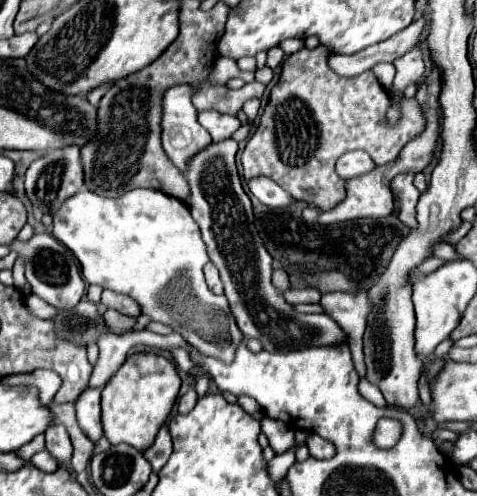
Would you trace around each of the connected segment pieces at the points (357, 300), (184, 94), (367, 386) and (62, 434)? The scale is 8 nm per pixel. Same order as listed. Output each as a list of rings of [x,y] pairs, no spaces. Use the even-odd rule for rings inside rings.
[[[357,291],[357,293],[323,293],[321,305],[327,315],[331,315],[347,333],[351,339],[349,349],[352,361],[360,377],[366,374],[366,365],[363,354],[363,331],[367,325],[367,315],[371,311],[371,299],[367,291]]]
[[[173,85],[163,95],[163,111],[161,111],[163,149],[165,149],[167,157],[173,161],[173,165],[177,169],[181,169],[183,173],[185,173],[187,161],[193,157],[193,153],[205,149],[211,143],[211,135],[197,121],[197,109],[195,109],[195,105],[191,101],[195,91],[197,91],[195,85]]]
[[[360,378],[358,389],[361,395],[374,405],[378,407],[385,407],[385,405],[387,405],[386,400],[379,388],[368,382],[365,378]]]
[[[53,425],[45,433],[45,449],[51,453],[51,457],[57,461],[57,465],[67,465],[73,455],[73,445],[71,439],[65,431],[63,425]]]

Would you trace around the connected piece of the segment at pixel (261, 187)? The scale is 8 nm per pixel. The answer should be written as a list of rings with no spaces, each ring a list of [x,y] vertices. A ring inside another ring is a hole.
[[[253,177],[249,179],[249,189],[251,193],[267,207],[285,207],[293,201],[291,195],[287,195],[277,183],[273,183],[269,177]]]

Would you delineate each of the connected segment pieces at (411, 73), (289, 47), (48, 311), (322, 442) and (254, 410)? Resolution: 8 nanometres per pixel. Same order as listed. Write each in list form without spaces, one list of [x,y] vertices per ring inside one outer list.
[[[415,45],[411,51],[407,51],[399,59],[395,59],[393,63],[397,67],[397,75],[395,75],[395,81],[393,81],[393,87],[391,87],[395,93],[403,93],[405,87],[421,81],[423,71],[425,71],[425,63],[423,63],[419,45]]]
[[[285,39],[285,41],[281,41],[281,43],[279,43],[279,47],[283,49],[283,53],[285,53],[285,55],[293,55],[295,51],[303,49],[303,47],[305,47],[305,43],[303,43],[303,39]]]
[[[31,295],[31,297],[27,297],[27,307],[29,307],[29,311],[35,315],[35,317],[41,317],[41,313],[43,315],[47,315],[49,319],[53,319],[57,313],[59,313],[59,309],[55,309],[53,305],[49,305],[49,303],[45,303],[41,297],[37,297],[37,295]]]
[[[315,433],[309,435],[307,447],[309,447],[311,457],[315,457],[315,459],[329,459],[333,455],[333,443],[329,443],[327,439],[323,439],[323,437],[315,435]]]
[[[239,397],[239,405],[241,405],[249,415],[253,415],[255,419],[263,419],[263,411],[261,411],[261,407],[259,407],[255,401],[251,401],[249,397]]]

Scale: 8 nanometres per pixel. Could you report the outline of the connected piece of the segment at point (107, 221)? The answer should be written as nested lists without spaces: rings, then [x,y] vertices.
[[[81,189],[53,213],[53,235],[73,251],[89,285],[101,285],[103,289],[129,295],[139,303],[141,313],[151,321],[169,325],[201,355],[215,357],[223,363],[233,361],[235,349],[243,341],[243,333],[235,325],[227,299],[213,295],[205,283],[203,267],[209,261],[207,249],[199,227],[183,201],[155,189],[133,189],[117,199],[99,197],[89,189]]]

